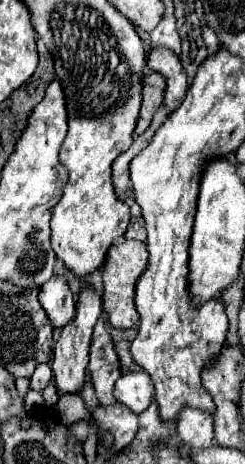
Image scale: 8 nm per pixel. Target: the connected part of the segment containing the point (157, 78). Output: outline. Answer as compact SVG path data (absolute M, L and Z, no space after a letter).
M160 73L144 75L142 107L140 107L140 117L138 117L138 123L136 123L136 129L134 129L136 135L144 133L148 129L156 109L162 105L162 99L164 99L164 77Z

